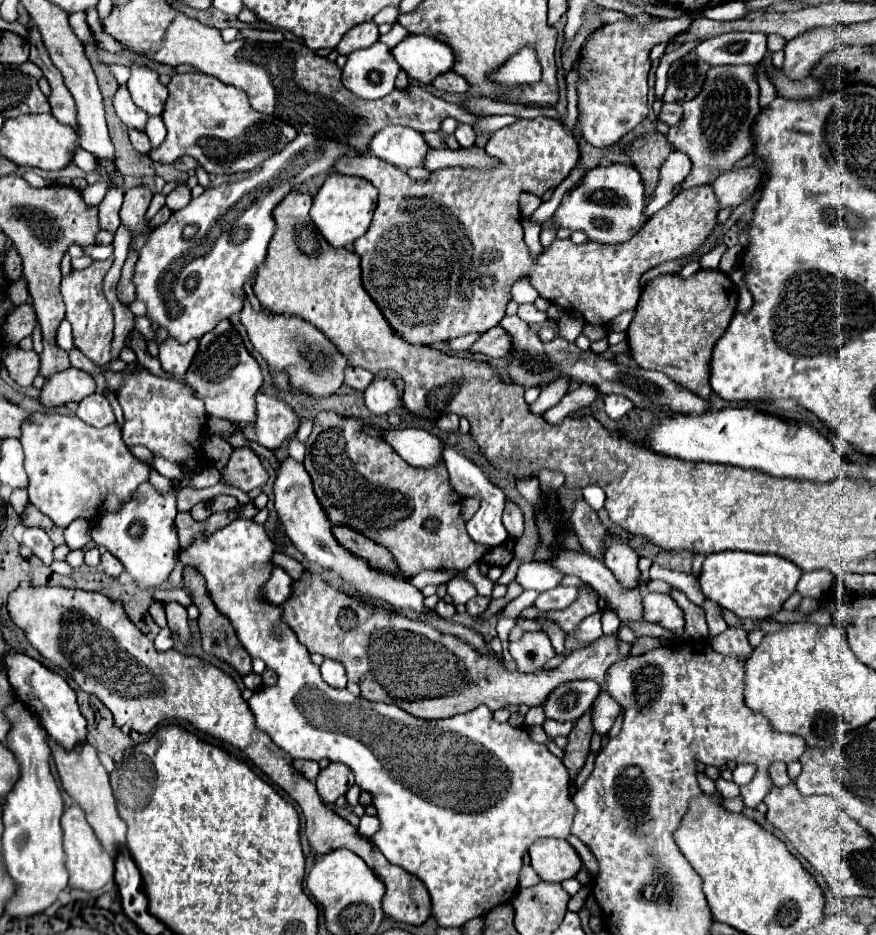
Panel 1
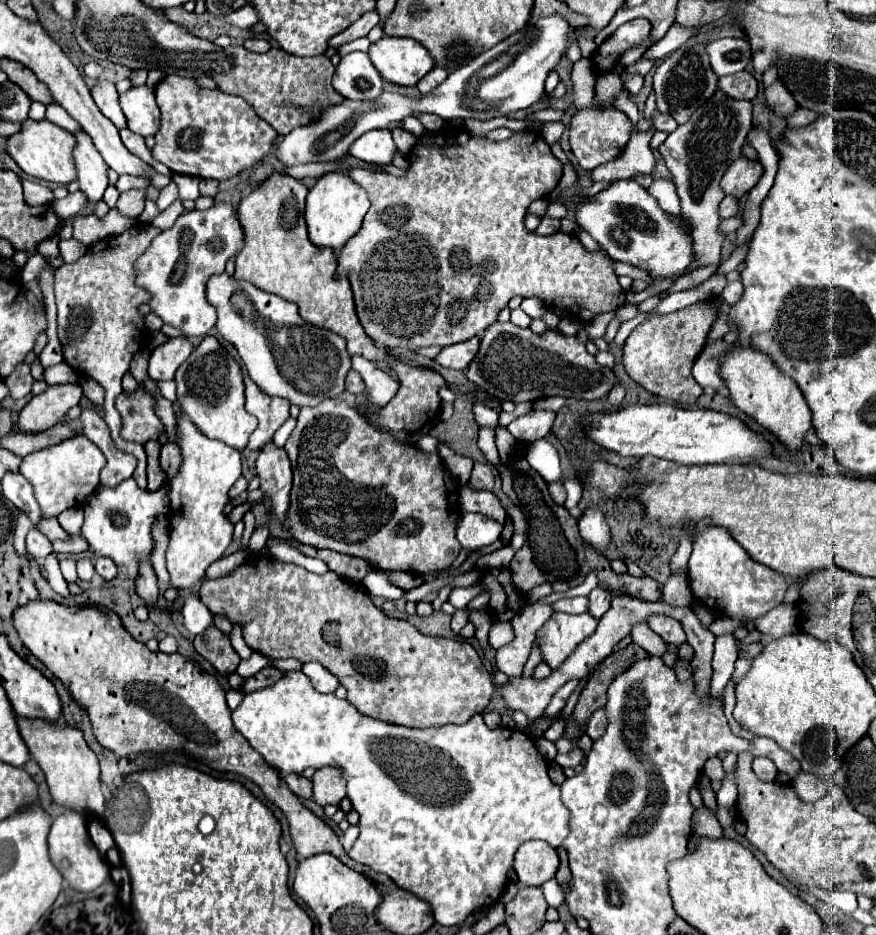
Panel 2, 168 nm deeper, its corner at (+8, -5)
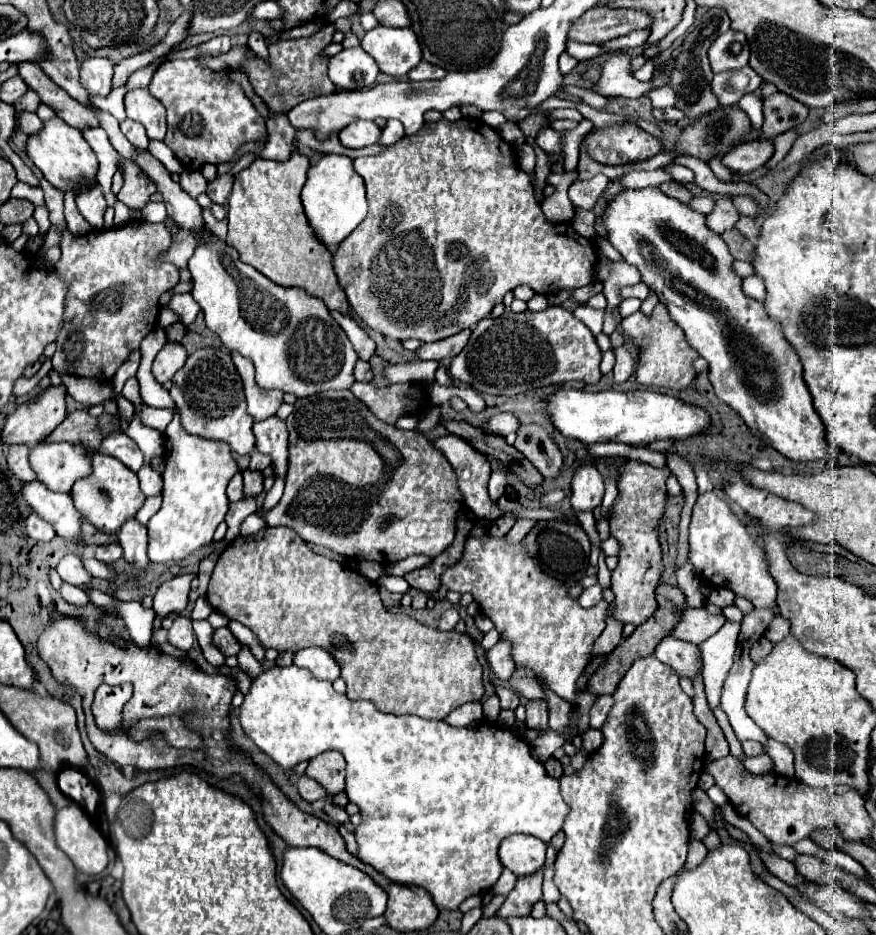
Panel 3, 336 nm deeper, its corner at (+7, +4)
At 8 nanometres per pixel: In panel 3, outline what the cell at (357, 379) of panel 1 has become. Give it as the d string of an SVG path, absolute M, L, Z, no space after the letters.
M358 360L356 368L354 368L354 378L358 382L370 382L372 380L372 368L370 368L370 364L364 362L364 360Z

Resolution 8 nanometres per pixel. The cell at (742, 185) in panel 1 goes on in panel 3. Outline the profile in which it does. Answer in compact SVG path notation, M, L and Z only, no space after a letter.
M758 138L750 142L740 142L722 158L722 164L736 174L750 174L756 168L764 166L772 154L774 154L772 140Z

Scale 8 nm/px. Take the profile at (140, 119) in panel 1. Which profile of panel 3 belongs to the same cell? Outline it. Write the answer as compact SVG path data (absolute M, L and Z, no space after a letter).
M90 58L80 68L80 80L90 94L108 96L112 92L114 64L106 58Z

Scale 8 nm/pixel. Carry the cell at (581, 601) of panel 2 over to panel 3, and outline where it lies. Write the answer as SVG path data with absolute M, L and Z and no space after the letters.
M594 584L594 586L582 590L582 594L578 598L578 604L584 606L584 608L592 608L600 600L602 600L602 588L600 588L600 584Z

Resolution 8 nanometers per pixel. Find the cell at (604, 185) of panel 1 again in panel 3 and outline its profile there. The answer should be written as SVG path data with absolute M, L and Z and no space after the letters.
M658 188L622 190L606 204L604 228L608 230L610 244L622 254L622 258L636 266L642 274L642 282L658 292L660 302L670 310L672 320L684 330L688 344L708 362L710 382L716 396L732 406L748 424L754 436L770 442L782 456L794 462L820 460L826 454L826 428L820 416L814 412L812 396L802 378L802 364L786 342L780 324L770 320L764 312L764 304L748 298L742 292L742 278L732 272L732 256L724 240L706 228L704 214L694 212L676 198L662 194Z

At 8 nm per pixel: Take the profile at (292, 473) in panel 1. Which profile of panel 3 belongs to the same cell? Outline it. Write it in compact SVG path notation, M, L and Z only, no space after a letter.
M278 416L254 424L256 450L272 458L274 476L286 478L288 472L288 432L286 422Z

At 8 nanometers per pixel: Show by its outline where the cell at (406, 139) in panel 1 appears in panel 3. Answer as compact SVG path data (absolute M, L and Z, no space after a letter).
M358 120L356 124L350 124L348 128L344 128L344 132L340 132L340 142L346 148L366 148L370 144L378 144L382 136L382 128L376 126L374 122L366 122L366 120Z

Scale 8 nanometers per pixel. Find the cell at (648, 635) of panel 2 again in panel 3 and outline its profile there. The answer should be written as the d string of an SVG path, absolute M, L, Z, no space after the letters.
M666 636L660 640L660 644L656 646L654 656L672 666L674 672L678 672L678 676L688 676L694 678L698 674L698 646L692 642L684 642L672 636Z

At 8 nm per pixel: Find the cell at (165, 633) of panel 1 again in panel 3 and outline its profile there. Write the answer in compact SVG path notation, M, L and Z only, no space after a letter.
M176 616L172 622L172 628L168 630L168 642L184 652L190 650L194 642L194 630L192 630L192 620L184 616Z

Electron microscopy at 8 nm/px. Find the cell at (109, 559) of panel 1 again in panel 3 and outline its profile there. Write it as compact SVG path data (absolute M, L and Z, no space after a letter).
M108 544L108 546L98 546L96 550L96 560L104 564L114 564L118 558L122 558L122 548L120 544Z

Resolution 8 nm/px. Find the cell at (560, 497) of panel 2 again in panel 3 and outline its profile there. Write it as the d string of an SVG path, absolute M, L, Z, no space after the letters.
M522 424L514 446L536 466L544 478L558 478L562 470L562 454L544 428L536 424Z

